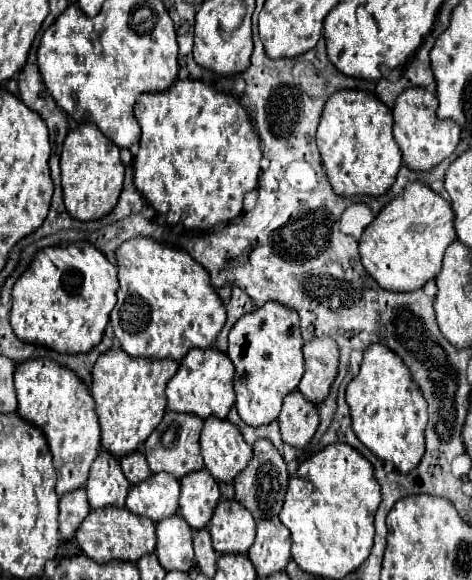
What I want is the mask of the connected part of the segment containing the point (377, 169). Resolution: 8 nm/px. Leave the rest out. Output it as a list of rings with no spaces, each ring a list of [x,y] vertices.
[[[341,90],[333,94],[317,128],[317,148],[333,190],[341,196],[385,194],[401,168],[401,150],[391,134],[393,114],[373,94],[363,90]]]

